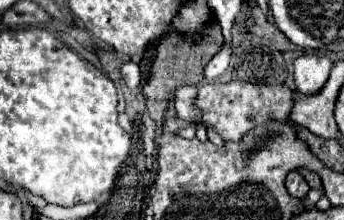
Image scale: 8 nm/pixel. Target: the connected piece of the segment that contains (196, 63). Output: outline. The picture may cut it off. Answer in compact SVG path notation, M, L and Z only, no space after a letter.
M214 24L210 30L202 32L200 36L194 36L194 38L180 36L180 34L170 34L164 40L160 40L160 44L156 46L156 58L154 58L154 64L152 64L152 72L148 76L148 82L146 82L144 90L142 90L142 94L146 98L146 108L148 110L166 110L168 98L178 86L182 86L182 84L200 84L204 66L220 50L222 42L224 42L224 38L222 38L222 30L220 30L218 24Z

